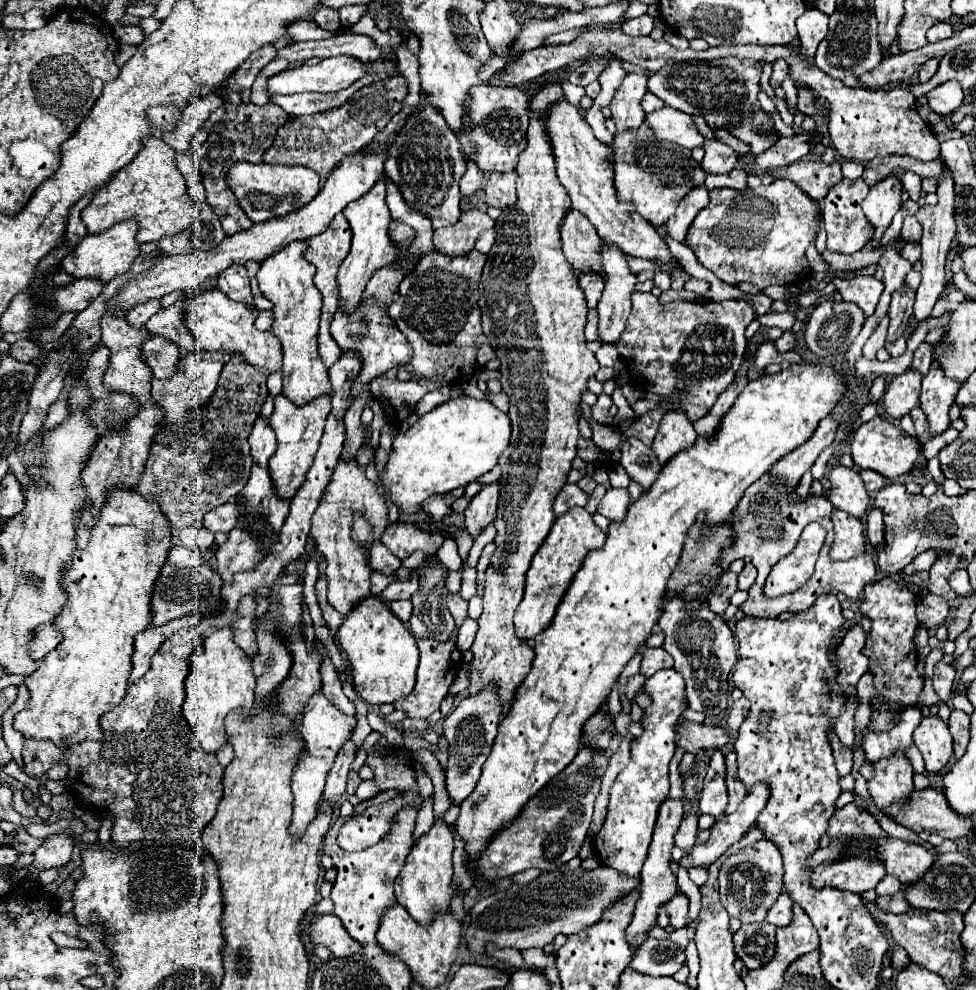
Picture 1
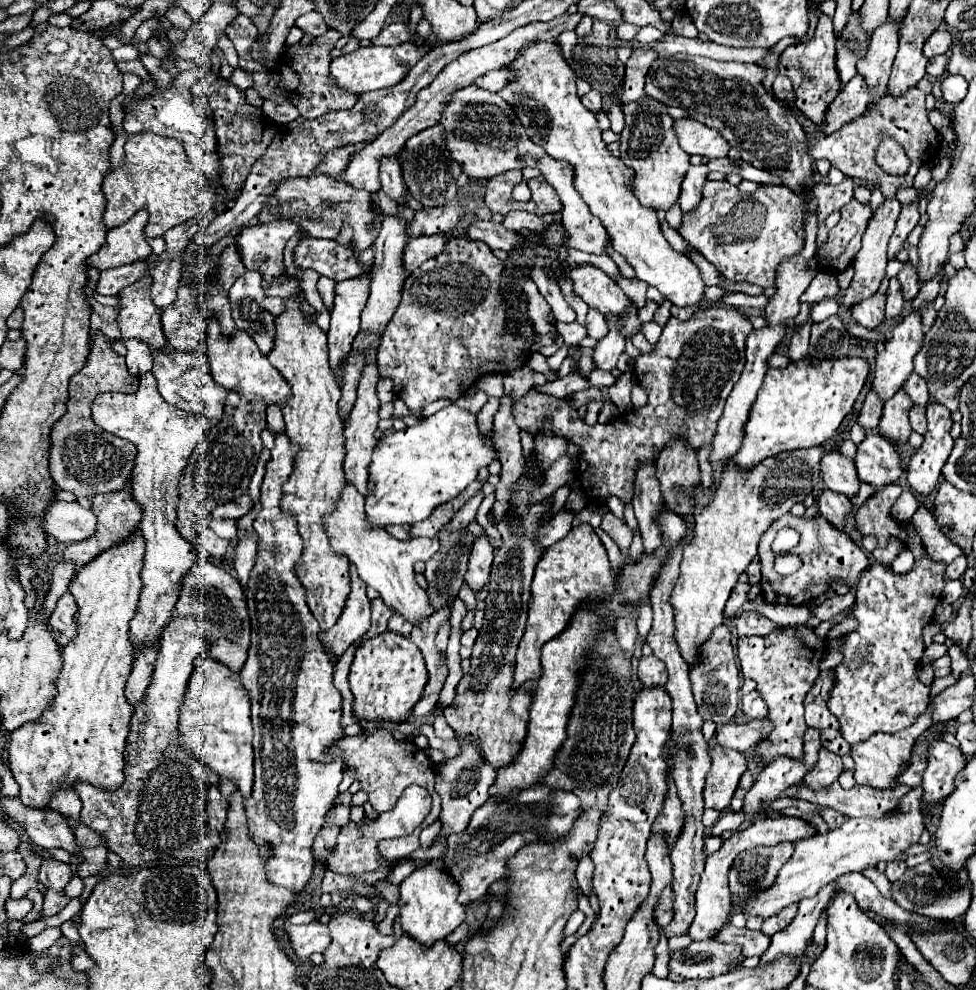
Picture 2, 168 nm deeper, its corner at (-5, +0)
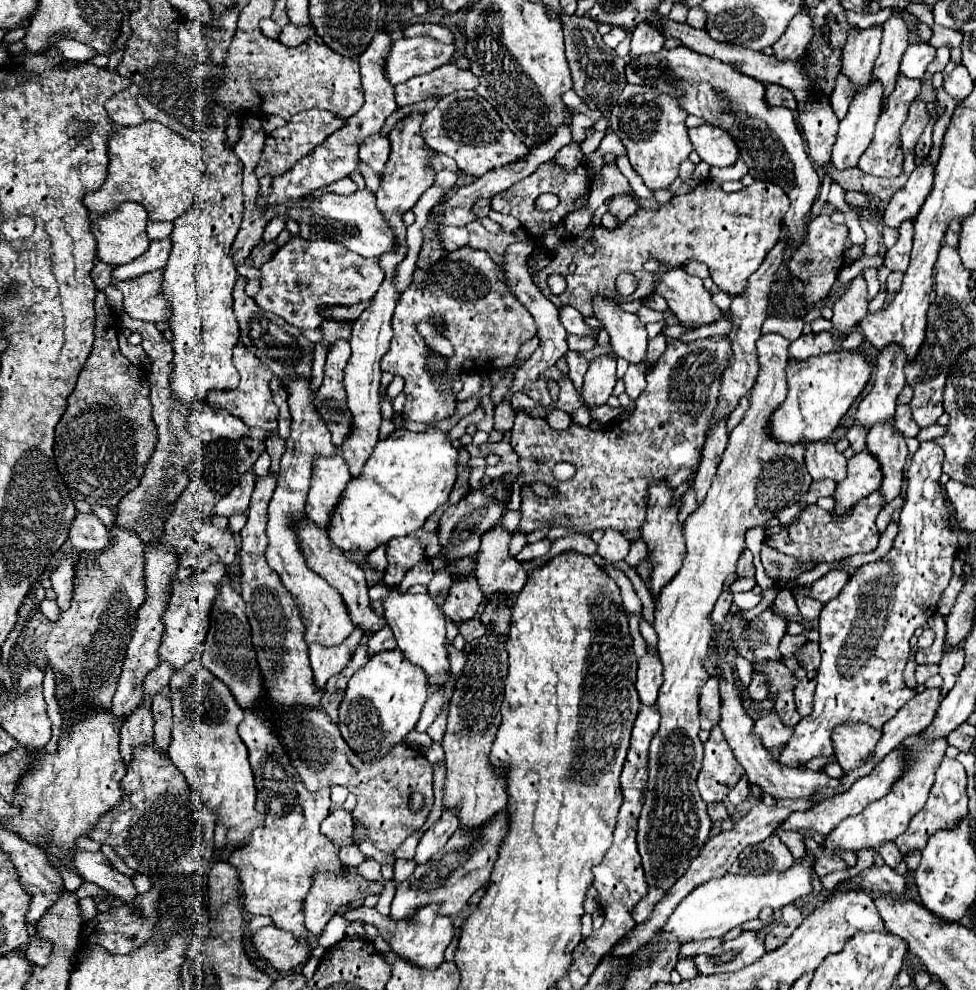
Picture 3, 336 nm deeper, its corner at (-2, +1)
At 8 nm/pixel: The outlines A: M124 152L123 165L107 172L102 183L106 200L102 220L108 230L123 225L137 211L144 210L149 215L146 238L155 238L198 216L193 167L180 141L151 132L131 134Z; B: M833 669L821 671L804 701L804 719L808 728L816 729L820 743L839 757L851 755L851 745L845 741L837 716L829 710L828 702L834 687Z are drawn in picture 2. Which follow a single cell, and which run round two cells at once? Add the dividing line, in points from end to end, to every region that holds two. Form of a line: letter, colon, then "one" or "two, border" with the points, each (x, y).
A: one
B: one

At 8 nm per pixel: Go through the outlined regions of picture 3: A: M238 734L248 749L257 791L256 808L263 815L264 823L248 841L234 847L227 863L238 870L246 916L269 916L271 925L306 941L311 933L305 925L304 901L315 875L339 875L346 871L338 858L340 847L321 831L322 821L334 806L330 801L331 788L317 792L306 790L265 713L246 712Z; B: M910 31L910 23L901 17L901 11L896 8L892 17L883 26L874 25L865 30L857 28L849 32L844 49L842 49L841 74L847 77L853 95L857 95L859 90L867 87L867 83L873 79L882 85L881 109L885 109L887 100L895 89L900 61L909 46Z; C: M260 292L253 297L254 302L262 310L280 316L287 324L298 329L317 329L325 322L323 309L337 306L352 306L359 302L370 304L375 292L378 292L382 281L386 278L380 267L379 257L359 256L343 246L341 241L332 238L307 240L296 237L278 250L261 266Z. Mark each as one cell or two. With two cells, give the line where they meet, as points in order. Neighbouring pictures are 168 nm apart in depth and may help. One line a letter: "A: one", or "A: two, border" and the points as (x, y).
A: one
B: two, border (882, 26), (879, 50), (871, 68), (872, 78)
C: one

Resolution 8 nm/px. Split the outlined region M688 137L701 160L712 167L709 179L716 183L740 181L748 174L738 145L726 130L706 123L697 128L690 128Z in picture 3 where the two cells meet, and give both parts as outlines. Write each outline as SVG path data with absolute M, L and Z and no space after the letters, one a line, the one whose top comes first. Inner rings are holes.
M707 124L690 128L688 137L701 160L715 168L732 166L741 159L738 145L729 132Z
M738 159L732 166L725 166L725 168L712 167L709 173L709 179L714 180L716 183L727 181L740 181L748 174L746 163Z

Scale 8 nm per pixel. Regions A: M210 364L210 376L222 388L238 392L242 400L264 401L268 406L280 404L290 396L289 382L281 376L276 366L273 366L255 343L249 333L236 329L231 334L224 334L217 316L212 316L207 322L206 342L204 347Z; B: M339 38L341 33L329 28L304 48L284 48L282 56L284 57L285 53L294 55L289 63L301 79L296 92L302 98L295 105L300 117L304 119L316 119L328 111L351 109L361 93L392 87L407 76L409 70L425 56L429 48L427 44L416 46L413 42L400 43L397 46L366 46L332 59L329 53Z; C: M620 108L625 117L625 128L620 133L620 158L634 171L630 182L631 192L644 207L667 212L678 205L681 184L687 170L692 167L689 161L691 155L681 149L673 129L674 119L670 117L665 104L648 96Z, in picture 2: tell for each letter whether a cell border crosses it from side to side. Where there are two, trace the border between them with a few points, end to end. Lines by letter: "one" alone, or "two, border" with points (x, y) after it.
A: one
B: two, border (332, 59), (329, 64), (329, 75), (332, 80), (340, 88), (357, 95)
C: one

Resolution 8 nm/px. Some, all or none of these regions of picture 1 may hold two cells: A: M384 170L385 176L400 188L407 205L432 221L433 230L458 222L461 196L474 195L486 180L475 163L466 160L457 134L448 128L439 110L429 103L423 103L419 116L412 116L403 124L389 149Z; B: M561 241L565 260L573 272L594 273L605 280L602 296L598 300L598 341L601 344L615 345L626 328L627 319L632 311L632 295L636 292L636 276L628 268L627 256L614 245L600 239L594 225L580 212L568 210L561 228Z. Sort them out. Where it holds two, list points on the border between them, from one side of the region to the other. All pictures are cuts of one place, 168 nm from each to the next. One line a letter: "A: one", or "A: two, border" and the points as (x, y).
A: two, border (467, 161), (466, 167), (459, 178), (458, 188), (461, 195)
B: two, border (602, 241), (599, 257), (602, 260), (606, 280)

